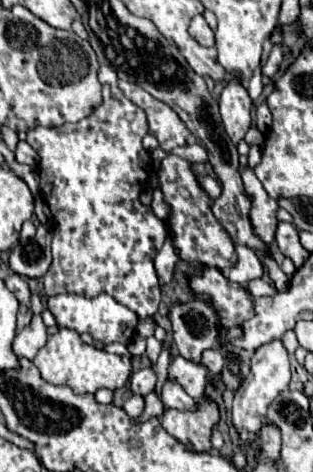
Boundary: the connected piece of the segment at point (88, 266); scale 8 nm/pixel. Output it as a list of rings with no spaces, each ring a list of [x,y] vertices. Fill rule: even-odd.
[[[111,67],[99,69],[99,81],[103,83],[103,105],[99,105],[87,119],[57,129],[37,127],[27,133],[27,143],[41,157],[41,191],[57,223],[53,225],[53,265],[43,277],[43,287],[47,297],[61,293],[97,297],[99,293],[107,293],[143,321],[153,317],[161,303],[161,285],[153,259],[165,243],[167,229],[165,223],[155,217],[151,207],[145,207],[139,201],[151,173],[151,155],[141,145],[141,139],[147,135],[145,113],[141,113],[129,99],[121,97],[121,91],[117,89],[117,73],[113,73]]]

